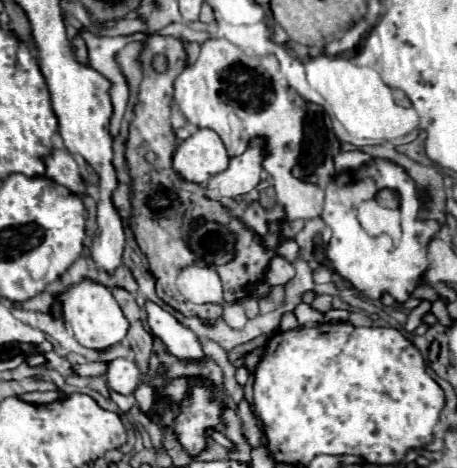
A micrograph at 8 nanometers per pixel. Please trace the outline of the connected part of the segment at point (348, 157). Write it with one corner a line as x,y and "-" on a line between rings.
360,150
340,151
334,156
334,166
337,174
342,173
344,170
356,170
360,166
367,164
371,161
371,157

